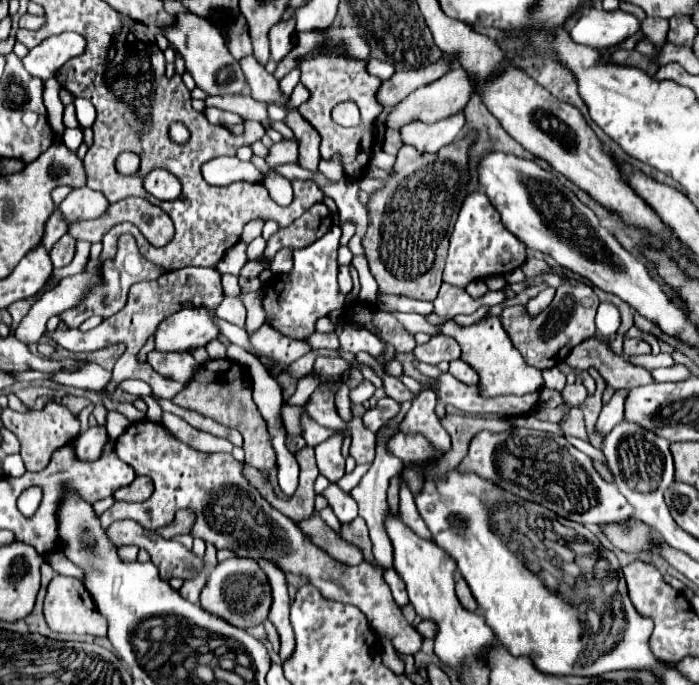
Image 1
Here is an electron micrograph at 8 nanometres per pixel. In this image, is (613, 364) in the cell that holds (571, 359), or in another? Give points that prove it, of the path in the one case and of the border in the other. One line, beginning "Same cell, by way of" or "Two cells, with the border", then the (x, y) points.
Same cell, by way of (593, 346)

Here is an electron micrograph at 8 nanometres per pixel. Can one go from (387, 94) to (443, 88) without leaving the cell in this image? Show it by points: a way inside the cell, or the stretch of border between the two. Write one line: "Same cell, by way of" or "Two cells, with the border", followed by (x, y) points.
Two cells, with the border (392, 107), (405, 100), (417, 88), (438, 80), (444, 73), (449, 72), (450, 66), (455, 66)

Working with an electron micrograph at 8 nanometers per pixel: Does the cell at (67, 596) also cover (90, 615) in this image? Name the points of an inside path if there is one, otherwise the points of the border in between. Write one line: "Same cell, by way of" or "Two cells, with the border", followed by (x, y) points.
Same cell, by way of (76, 607)

